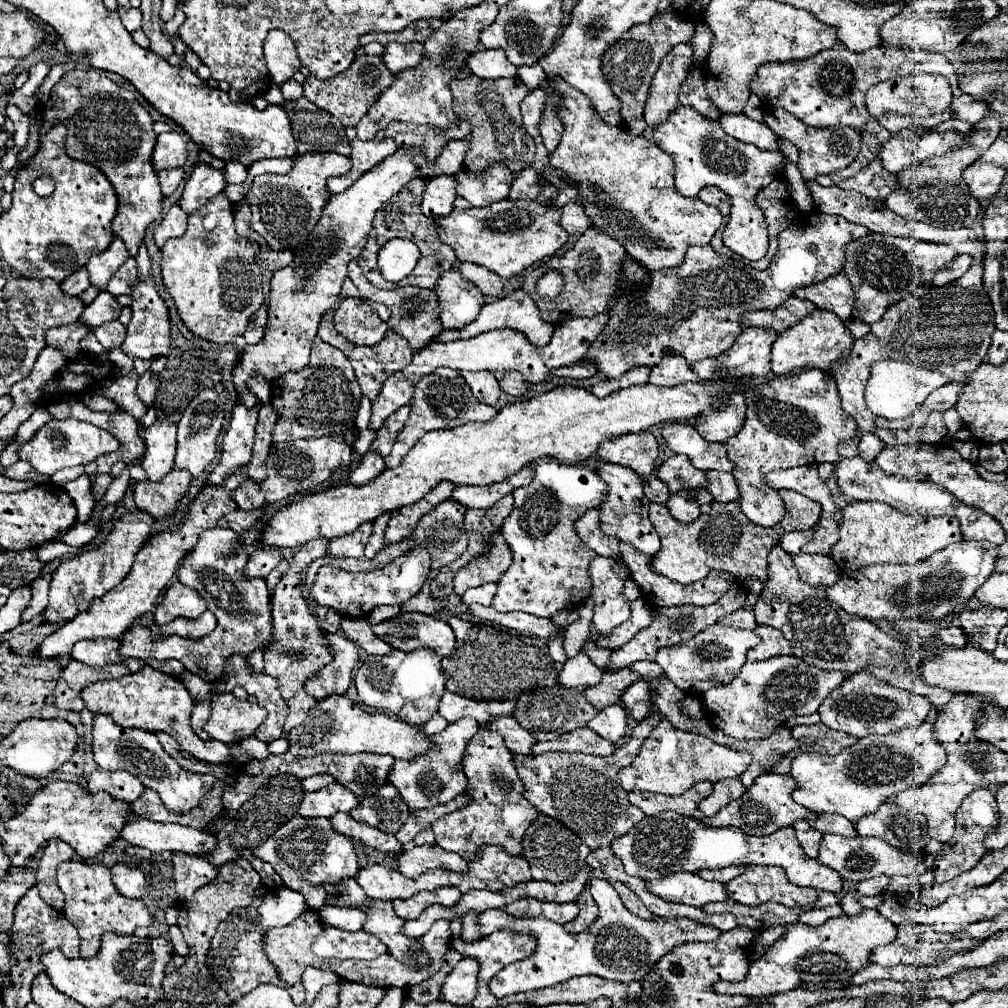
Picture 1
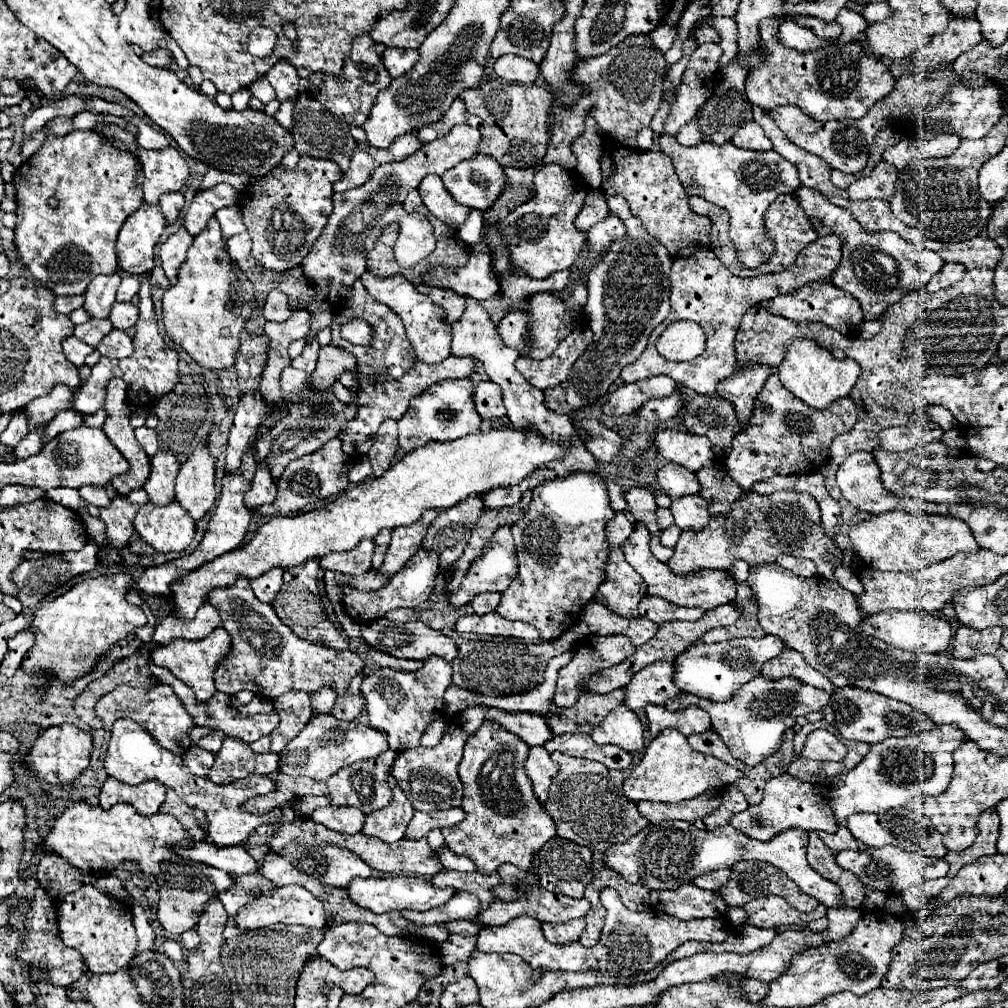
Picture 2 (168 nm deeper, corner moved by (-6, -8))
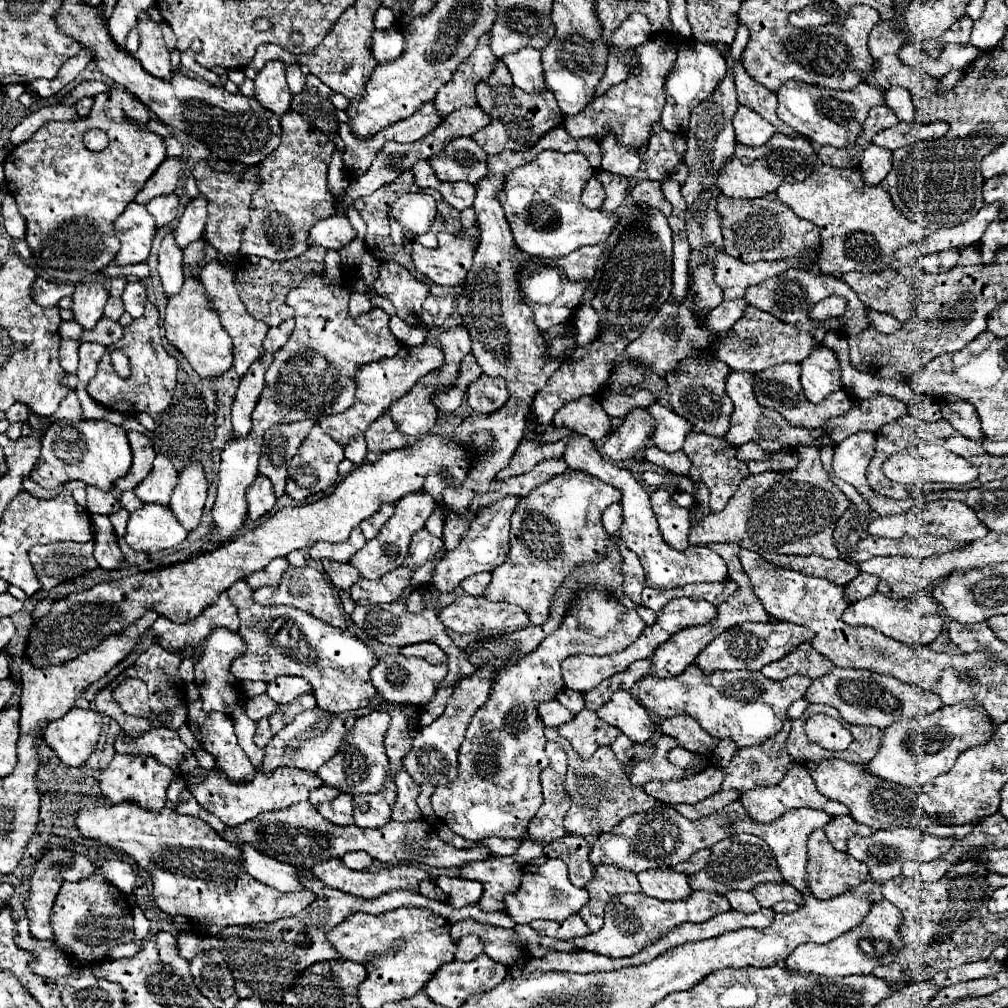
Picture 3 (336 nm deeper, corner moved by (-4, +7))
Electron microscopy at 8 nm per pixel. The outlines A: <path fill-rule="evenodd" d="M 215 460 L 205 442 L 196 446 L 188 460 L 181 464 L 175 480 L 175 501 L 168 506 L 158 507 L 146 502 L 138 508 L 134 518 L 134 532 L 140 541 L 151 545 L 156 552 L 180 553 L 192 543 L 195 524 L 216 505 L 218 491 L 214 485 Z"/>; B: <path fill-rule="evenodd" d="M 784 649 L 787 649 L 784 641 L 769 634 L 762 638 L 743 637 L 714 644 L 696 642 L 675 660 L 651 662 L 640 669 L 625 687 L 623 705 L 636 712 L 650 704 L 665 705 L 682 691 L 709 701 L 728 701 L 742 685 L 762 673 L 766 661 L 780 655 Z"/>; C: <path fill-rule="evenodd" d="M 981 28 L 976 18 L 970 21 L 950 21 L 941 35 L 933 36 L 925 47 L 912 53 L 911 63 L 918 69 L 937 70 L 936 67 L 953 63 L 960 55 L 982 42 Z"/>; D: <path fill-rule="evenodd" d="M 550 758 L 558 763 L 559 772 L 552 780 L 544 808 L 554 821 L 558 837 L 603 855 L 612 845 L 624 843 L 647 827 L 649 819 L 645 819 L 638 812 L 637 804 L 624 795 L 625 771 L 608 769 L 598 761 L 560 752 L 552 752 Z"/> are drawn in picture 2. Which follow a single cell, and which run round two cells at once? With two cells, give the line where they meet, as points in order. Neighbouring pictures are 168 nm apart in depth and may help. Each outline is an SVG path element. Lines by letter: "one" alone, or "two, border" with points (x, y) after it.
A: two, border (175, 499), (185, 511), (195, 523)
B: two, border (675, 660), (673, 662), (672, 679), (680, 691)
C: one
D: one

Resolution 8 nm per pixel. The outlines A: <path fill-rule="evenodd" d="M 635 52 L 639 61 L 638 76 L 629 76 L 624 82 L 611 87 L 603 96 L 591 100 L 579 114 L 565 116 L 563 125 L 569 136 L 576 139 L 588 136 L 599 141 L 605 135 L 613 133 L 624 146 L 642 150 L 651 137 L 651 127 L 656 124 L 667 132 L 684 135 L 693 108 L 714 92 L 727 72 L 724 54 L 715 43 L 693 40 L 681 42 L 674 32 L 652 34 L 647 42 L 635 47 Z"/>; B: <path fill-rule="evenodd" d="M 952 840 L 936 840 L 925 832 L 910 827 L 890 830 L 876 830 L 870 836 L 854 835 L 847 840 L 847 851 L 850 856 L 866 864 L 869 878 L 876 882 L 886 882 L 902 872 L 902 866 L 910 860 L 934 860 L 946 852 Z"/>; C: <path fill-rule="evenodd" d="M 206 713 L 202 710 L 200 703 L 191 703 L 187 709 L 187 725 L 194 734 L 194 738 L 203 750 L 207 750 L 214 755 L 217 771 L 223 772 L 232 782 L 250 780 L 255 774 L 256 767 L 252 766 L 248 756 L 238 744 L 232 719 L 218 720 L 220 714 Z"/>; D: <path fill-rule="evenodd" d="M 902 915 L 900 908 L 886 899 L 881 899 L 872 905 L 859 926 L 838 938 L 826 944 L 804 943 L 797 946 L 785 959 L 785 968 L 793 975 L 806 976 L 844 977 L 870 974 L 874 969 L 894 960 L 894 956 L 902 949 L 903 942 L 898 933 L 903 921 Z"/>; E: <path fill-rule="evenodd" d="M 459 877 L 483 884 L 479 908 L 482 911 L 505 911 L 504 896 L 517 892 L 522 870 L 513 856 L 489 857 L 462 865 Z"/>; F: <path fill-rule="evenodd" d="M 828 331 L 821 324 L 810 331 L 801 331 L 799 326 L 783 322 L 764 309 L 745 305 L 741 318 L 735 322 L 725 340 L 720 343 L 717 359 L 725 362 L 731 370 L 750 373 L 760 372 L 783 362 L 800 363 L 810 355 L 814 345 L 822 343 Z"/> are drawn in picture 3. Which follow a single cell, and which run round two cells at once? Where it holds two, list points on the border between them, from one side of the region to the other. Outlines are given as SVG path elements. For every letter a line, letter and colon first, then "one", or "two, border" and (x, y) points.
A: two, border (682, 42), (677, 47), (675, 62), (665, 80), (665, 101), (657, 121), (658, 123)
B: one
C: one
D: one
E: one
F: one

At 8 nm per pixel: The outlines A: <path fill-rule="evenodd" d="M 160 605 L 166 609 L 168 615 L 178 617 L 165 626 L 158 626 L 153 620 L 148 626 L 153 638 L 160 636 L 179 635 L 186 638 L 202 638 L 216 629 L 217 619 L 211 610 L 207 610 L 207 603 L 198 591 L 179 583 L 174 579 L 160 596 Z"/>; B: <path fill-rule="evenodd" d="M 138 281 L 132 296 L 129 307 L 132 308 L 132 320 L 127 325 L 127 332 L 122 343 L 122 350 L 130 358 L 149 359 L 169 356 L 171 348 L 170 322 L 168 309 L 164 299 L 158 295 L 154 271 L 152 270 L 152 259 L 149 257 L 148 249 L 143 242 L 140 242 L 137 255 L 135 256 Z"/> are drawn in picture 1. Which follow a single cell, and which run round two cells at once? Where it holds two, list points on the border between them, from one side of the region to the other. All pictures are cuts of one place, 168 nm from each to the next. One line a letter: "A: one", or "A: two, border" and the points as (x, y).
A: two, border (207, 610), (204, 610), (195, 618), (178, 618)
B: one

